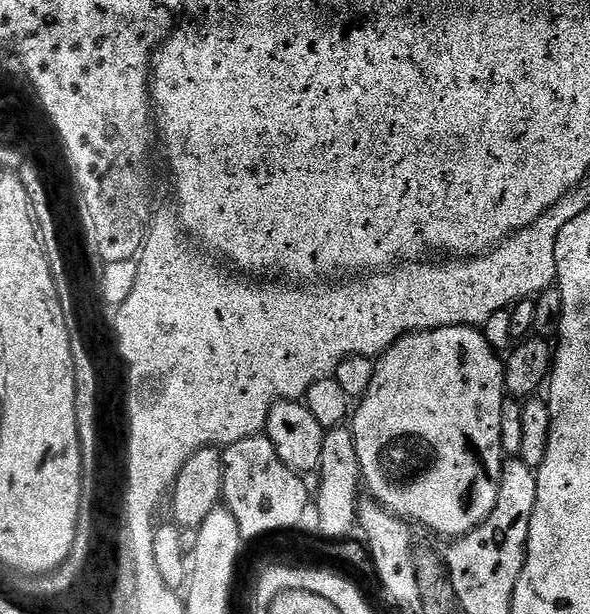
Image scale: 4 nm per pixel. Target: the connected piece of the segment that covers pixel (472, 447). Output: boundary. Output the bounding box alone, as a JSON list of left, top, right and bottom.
[351,327,507,537]

